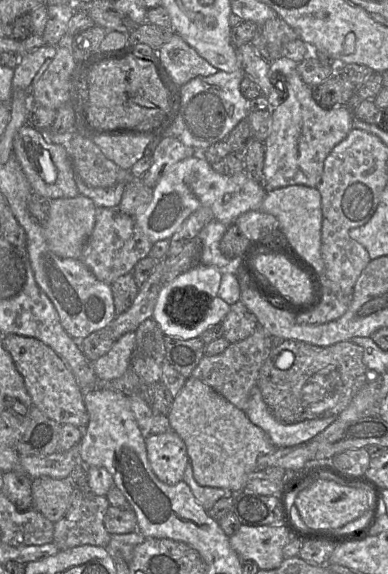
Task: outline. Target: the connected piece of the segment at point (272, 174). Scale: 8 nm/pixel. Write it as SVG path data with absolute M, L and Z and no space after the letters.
M284 67L287 97L272 106L271 133L263 142L265 159L262 184L266 190L292 185L318 188L324 161L332 149L353 129L353 115L347 106L324 109L313 99L313 88L305 84L295 67Z

